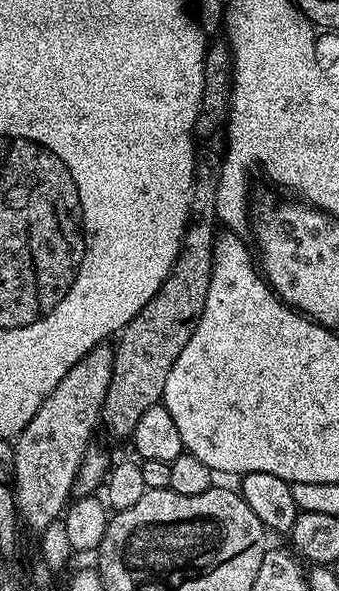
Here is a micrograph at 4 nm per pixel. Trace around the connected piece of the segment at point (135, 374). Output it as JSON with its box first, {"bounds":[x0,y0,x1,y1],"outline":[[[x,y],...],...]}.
{"bounds":[100,38,233,437],"outline":[[[222,38],[209,43],[205,56],[204,68],[205,84],[201,96],[201,110],[194,123],[194,189],[192,190],[192,202],[190,203],[190,221],[186,223],[186,233],[182,239],[182,249],[168,274],[168,278],[160,286],[160,290],[128,322],[116,340],[114,353],[114,369],[108,386],[108,394],[104,398],[102,418],[100,421],[103,429],[107,428],[114,436],[133,437],[136,430],[136,422],[153,404],[159,403],[164,394],[164,382],[168,382],[168,373],[172,371],[172,365],[176,358],[180,358],[180,350],[188,346],[188,338],[196,330],[200,322],[200,314],[204,314],[204,301],[208,299],[208,282],[212,278],[212,266],[214,265],[214,242],[216,239],[216,186],[220,186],[220,170],[222,169],[222,157],[226,155],[227,141],[224,139],[224,129],[228,124],[228,111],[230,103],[230,90],[233,79],[233,56],[230,52],[229,43]]]}

